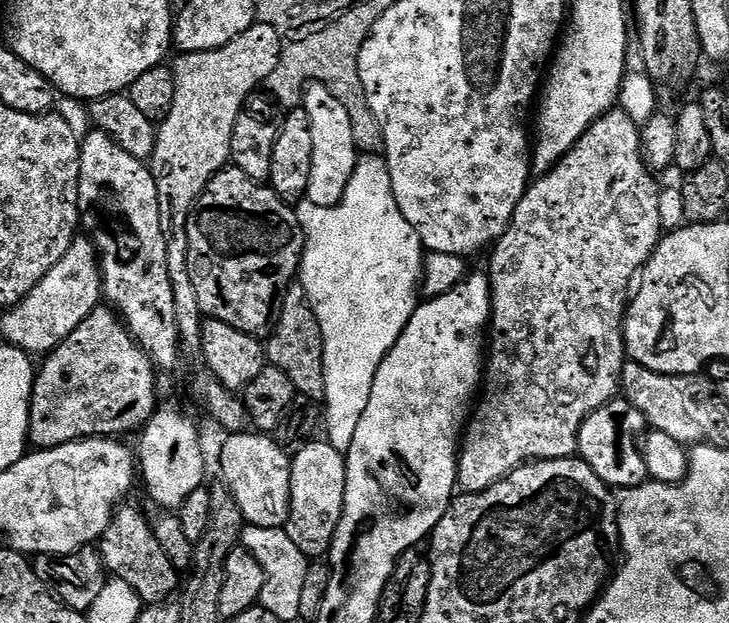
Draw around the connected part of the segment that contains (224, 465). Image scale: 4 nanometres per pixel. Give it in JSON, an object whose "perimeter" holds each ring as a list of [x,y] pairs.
{"perimeter":[[[245,430],[229,435],[227,439],[220,448],[220,472],[245,521],[254,528],[284,528],[290,510],[291,459],[268,434]]]}

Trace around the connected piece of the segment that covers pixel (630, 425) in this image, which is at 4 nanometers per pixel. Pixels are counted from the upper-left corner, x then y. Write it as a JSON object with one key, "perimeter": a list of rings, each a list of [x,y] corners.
{"perimeter":[[[617,398],[594,410],[582,422],[578,434],[579,459],[584,460],[598,478],[613,490],[637,488],[649,479],[642,451],[642,437],[646,432],[646,421],[630,401]]]}

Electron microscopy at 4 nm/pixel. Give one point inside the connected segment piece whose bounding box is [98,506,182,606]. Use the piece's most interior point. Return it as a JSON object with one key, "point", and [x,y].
{"point":[129,548]}

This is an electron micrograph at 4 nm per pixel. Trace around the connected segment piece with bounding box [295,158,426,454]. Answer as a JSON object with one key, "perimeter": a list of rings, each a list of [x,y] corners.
{"perimeter":[[[364,158],[357,163],[354,174],[350,178],[350,186],[346,186],[346,194],[342,194],[338,204],[329,208],[314,206],[314,202],[305,198],[295,205],[295,210],[298,222],[304,231],[304,257],[300,260],[298,282],[306,290],[306,298],[318,318],[318,326],[322,330],[322,338],[324,339],[324,381],[326,382],[326,390],[324,391],[323,403],[328,404],[328,412],[326,408],[326,424],[328,420],[326,439],[329,444],[334,446],[334,450],[346,454],[350,450],[350,442],[354,442],[354,430],[358,430],[358,422],[366,410],[366,402],[370,402],[370,390],[374,386],[374,378],[378,374],[380,364],[384,361],[390,349],[396,345],[398,338],[404,333],[404,328],[410,322],[410,318],[416,313],[418,307],[416,292],[418,296],[422,288],[426,249],[424,243],[418,238],[414,226],[410,226],[410,222],[406,222],[402,210],[398,210],[398,202],[394,198],[390,186],[388,165],[380,158]]]}

